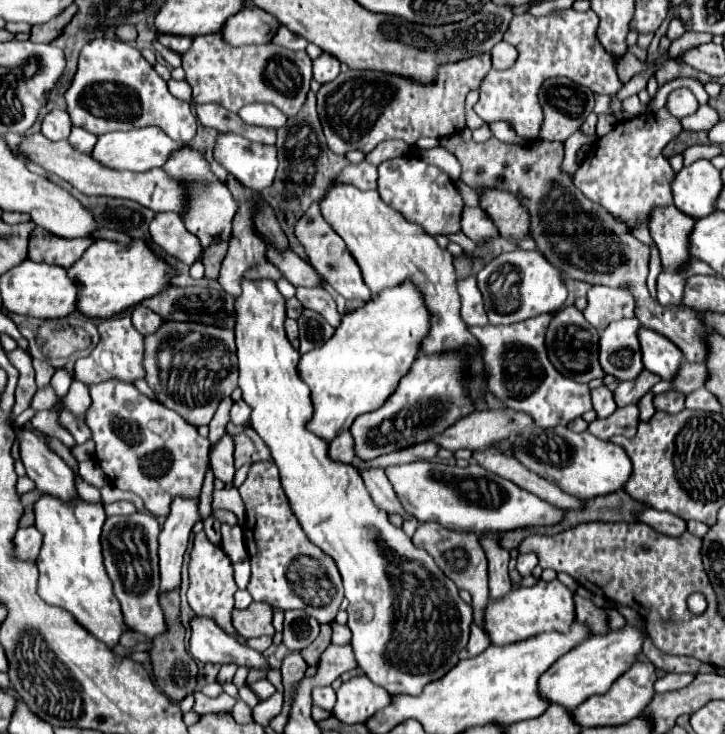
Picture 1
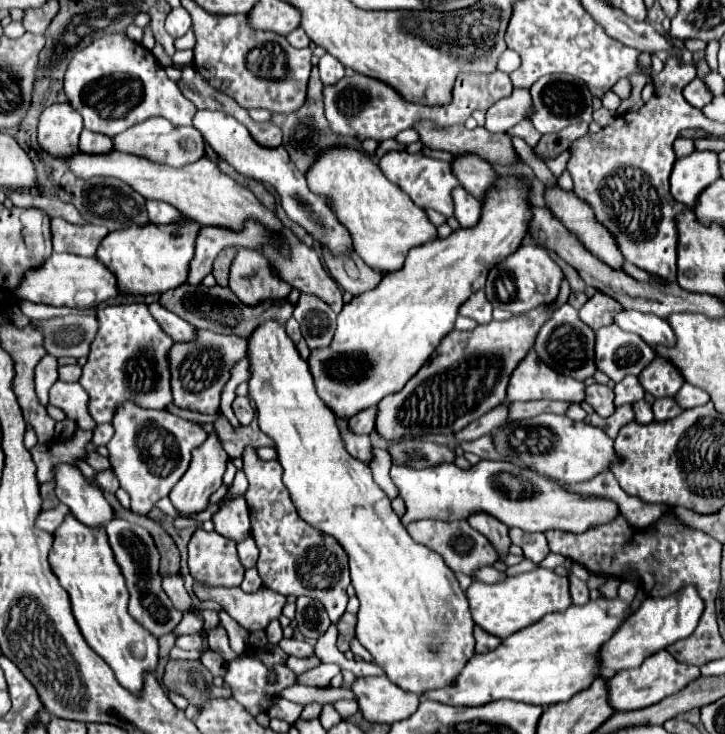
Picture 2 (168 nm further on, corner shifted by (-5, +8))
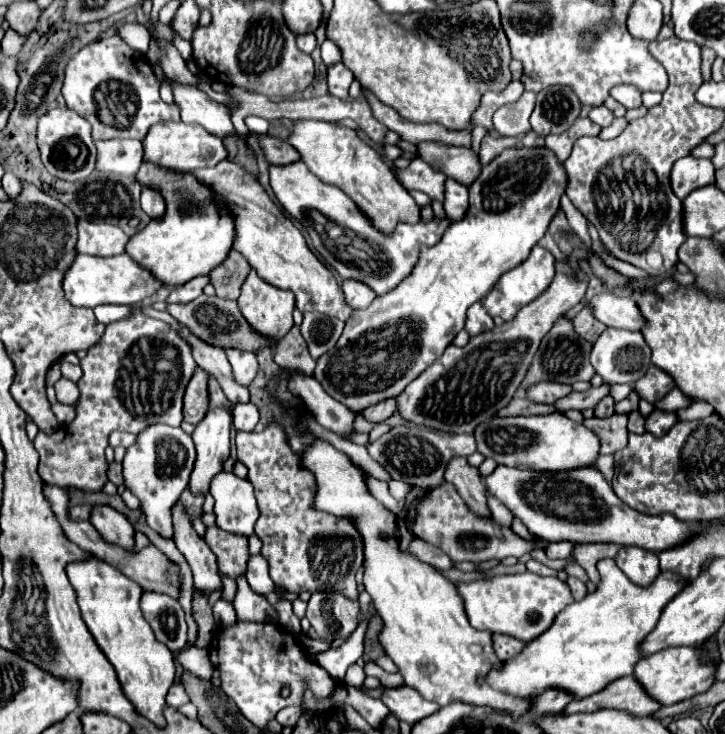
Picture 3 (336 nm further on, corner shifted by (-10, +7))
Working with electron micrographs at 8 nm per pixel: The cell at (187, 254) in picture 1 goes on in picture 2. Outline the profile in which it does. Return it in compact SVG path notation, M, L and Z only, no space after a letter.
M153 199L147 201L147 213L149 213L149 221L157 223L157 225L167 225L167 223L175 223L181 221L183 215L179 215L179 211L175 211L175 207L167 205L167 203L155 203Z

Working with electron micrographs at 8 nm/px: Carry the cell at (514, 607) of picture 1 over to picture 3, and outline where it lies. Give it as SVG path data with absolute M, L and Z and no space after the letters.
M532 572L510 574L510 576L494 576L474 582L456 584L460 596L466 604L468 620L478 630L488 630L492 634L514 636L522 642L530 642L540 636L552 624L554 616L574 602L570 588L566 582L556 576L538 576Z

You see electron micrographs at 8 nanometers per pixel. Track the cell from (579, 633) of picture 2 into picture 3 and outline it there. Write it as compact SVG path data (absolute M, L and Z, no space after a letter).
M612 558L598 564L602 576L594 594L566 606L552 622L552 626L538 638L530 640L520 654L504 660L502 668L486 674L486 682L498 692L532 698L548 688L564 690L572 698L584 698L600 692L616 678L632 674L634 664L640 660L640 640L656 626L658 616L674 592L684 588L684 580L674 572L660 572L660 576L646 588L632 584Z

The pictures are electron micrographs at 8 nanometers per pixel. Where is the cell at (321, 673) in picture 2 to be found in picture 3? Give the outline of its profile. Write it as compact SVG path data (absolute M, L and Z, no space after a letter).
M352 664L350 668L348 668L348 672L346 672L346 678L344 678L344 682L348 684L348 686L356 686L356 688L360 688L362 686L362 682L364 682L364 670L358 666L358 664Z

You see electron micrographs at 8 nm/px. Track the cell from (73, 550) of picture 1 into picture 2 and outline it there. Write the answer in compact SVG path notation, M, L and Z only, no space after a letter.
M67 515L63 525L53 533L55 541L49 553L49 563L59 583L71 597L73 615L89 647L101 655L113 669L117 681L139 695L143 689L143 675L157 671L159 641L147 629L143 629L127 611L129 591L125 577L117 565L103 527L87 527L73 515Z

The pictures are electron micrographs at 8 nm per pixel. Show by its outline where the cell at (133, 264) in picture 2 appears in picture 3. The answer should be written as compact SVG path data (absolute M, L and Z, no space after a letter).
M142 162L136 178L142 186L156 184L156 190L162 192L168 204L168 212L164 218L152 220L144 230L136 232L126 244L126 254L168 286L182 286L200 274L212 272L212 268L216 268L230 252L234 240L232 218L222 200L188 174L168 176L168 170L156 164Z

